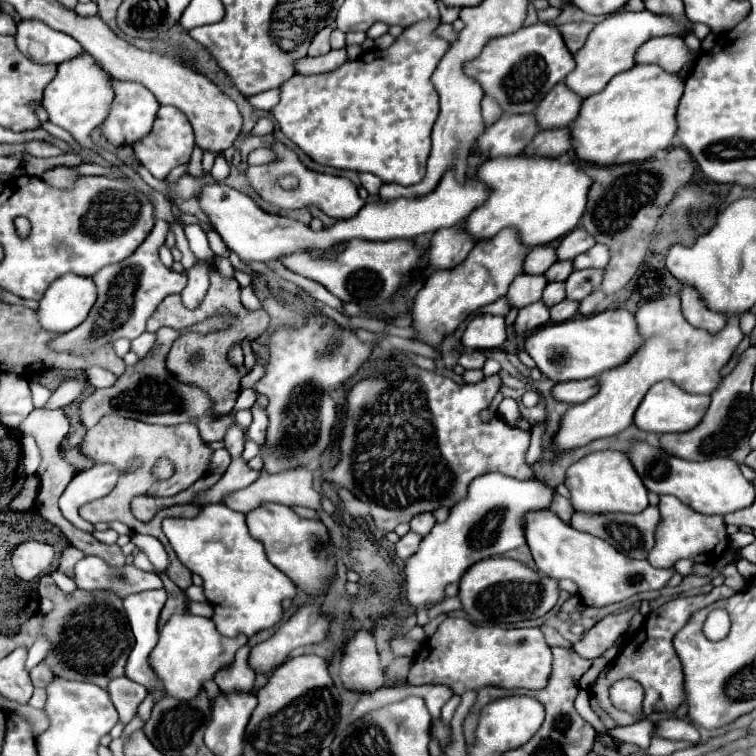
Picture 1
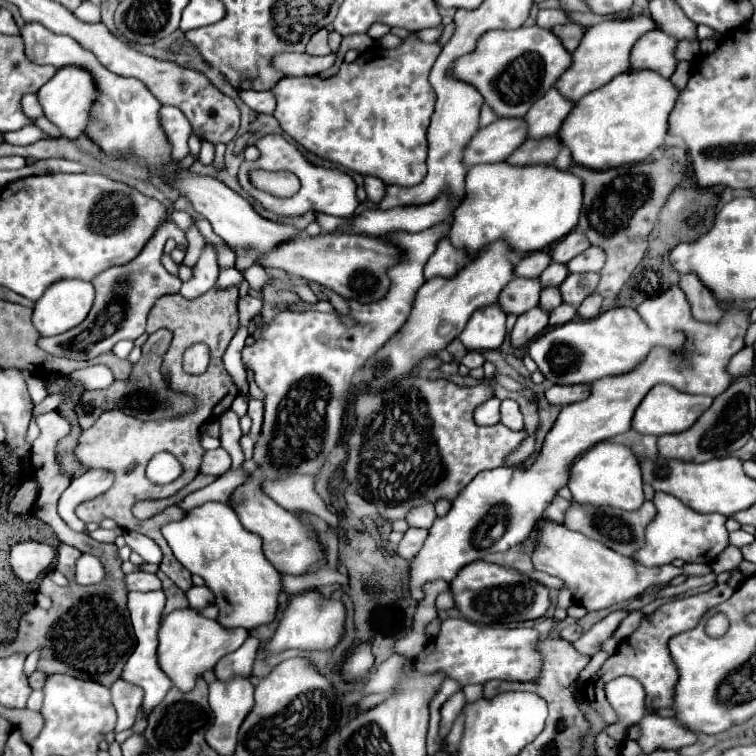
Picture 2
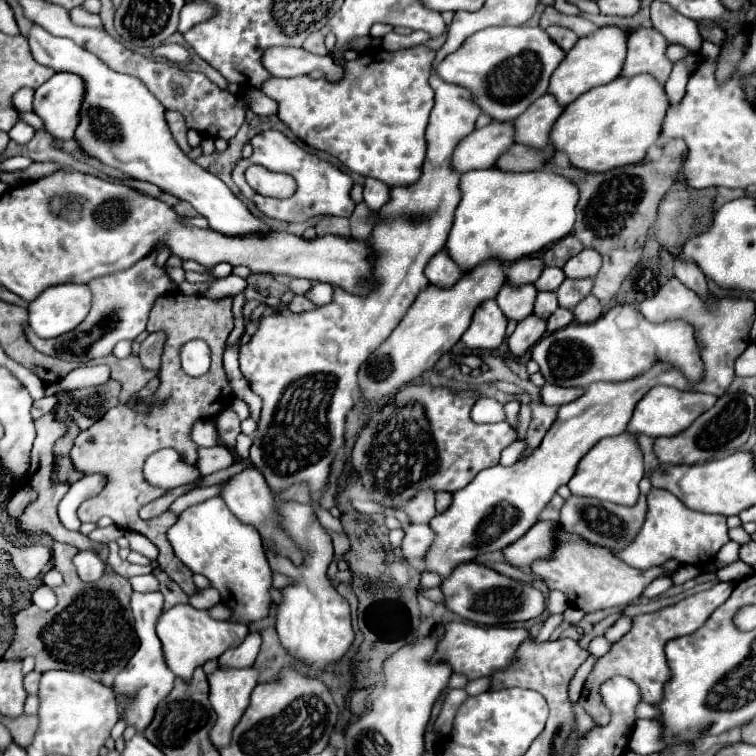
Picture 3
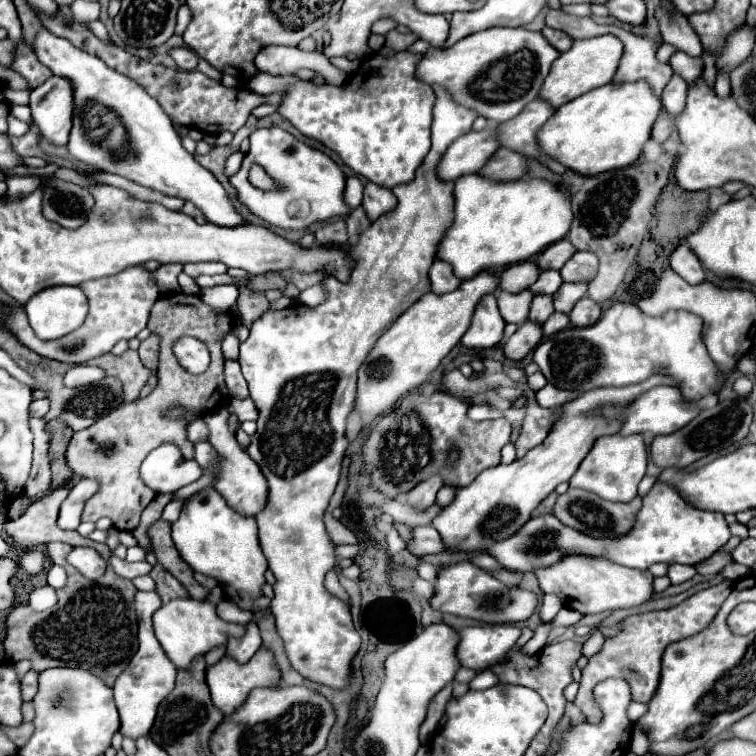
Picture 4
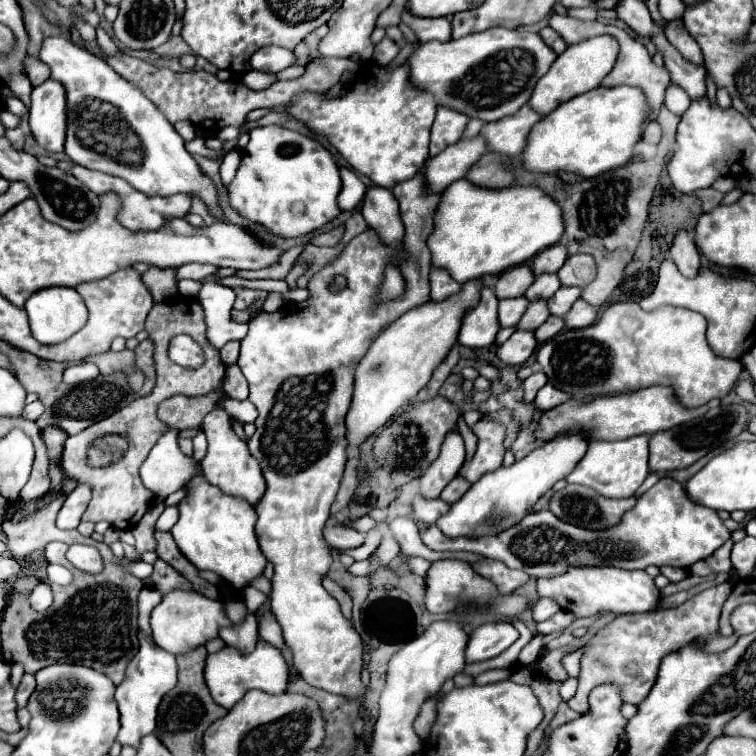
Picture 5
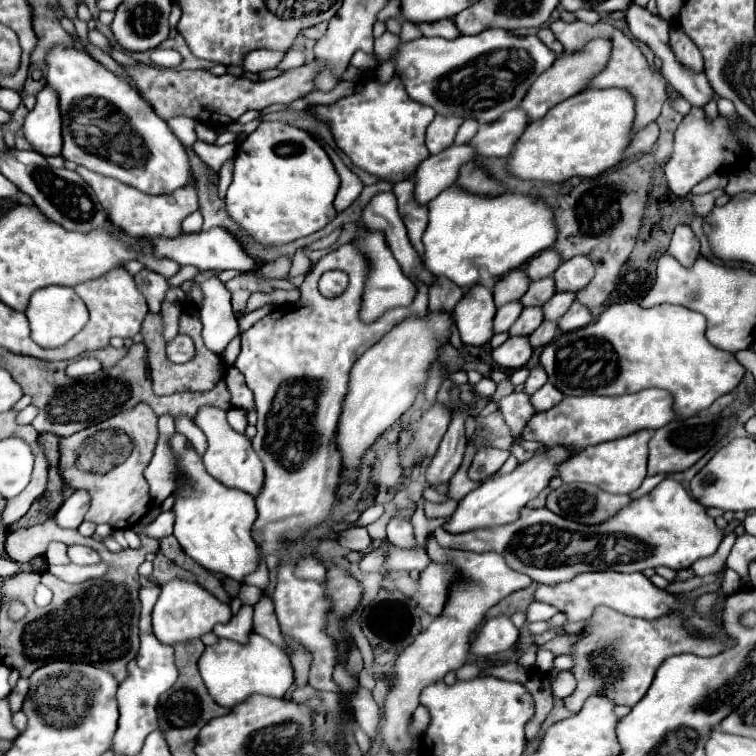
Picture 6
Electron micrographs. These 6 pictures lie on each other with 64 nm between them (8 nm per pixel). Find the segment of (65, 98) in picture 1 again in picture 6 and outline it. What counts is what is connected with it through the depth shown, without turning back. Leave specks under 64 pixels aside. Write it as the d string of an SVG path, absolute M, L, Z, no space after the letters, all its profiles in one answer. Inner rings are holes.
M44 84L44 88L36 94L36 106L26 116L24 128L22 128L26 140L32 144L36 152L42 156L58 156L62 150L62 118L60 118L60 100L52 86Z

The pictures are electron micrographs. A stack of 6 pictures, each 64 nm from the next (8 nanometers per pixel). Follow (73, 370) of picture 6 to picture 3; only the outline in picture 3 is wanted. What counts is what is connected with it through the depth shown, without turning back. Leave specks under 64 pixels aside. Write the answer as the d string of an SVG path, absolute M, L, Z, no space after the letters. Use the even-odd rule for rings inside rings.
M100 364L100 366L82 366L72 370L66 378L60 380L60 386L64 390L78 390L78 388L90 388L90 386L100 386L110 380L110 368Z

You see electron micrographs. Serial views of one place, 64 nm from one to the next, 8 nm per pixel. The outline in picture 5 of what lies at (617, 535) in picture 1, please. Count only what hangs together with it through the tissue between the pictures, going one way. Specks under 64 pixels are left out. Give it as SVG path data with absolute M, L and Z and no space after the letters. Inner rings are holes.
M568 484L556 492L550 500L550 510L564 522L586 530L606 530L620 524L622 516L632 510L636 498L630 500L608 500L578 484Z

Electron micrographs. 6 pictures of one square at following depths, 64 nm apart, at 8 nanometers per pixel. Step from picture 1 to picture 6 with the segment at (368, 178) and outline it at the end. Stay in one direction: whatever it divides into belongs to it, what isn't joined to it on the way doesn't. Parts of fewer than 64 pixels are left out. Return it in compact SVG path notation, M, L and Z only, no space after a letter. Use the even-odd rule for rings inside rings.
M378 192L362 210L362 220L368 230L384 234L388 248L408 278L420 278L426 284L432 282L434 276L422 268L422 262L406 236L406 226L398 214L396 196L392 192Z

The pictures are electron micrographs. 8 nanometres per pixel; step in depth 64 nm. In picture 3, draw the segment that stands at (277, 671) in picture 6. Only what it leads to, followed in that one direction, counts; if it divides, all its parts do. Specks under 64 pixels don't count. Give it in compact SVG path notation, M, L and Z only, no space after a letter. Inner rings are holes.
M256 668L246 670L216 670L208 676L210 704L216 712L216 724L210 730L210 742L216 748L226 748L232 740L232 730L250 704L250 694L258 684Z

